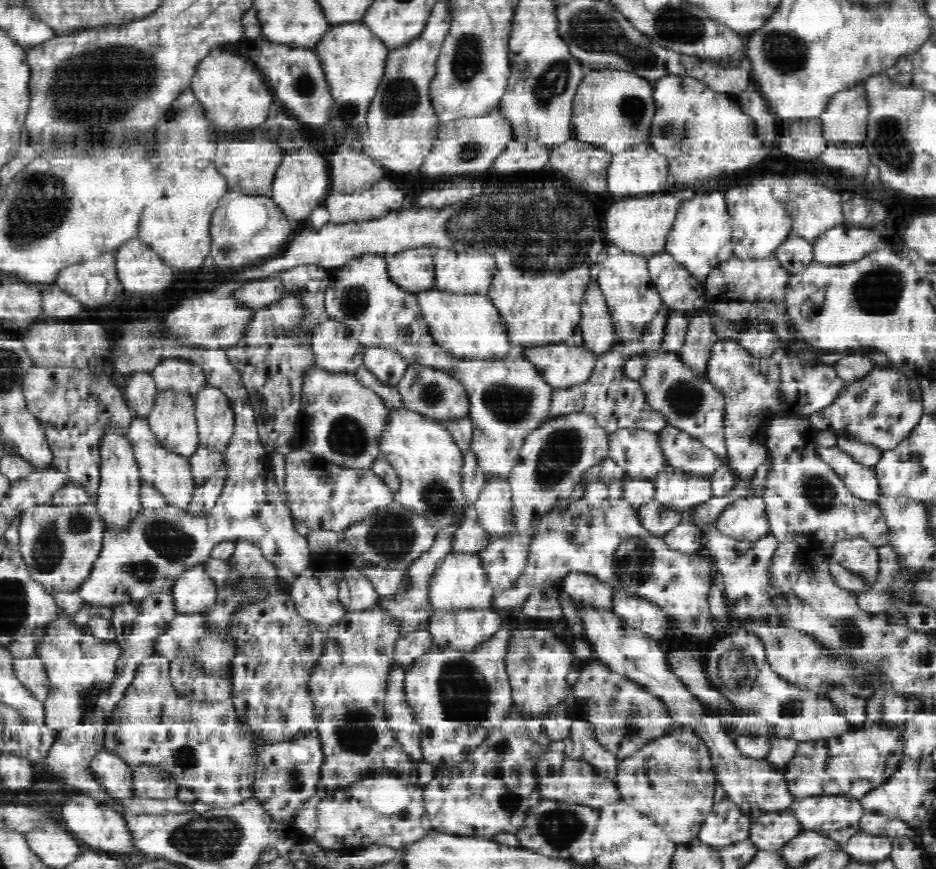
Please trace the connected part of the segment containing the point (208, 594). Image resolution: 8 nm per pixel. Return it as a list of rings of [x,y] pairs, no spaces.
[[[205,562],[186,568],[173,586],[175,607],[179,613],[207,613],[219,604],[220,590],[216,581],[207,573]]]

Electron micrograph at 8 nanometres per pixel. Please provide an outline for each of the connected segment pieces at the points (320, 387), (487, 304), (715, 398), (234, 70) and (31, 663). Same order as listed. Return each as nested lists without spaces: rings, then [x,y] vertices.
[[[314,368],[302,389],[301,409],[296,425],[304,434],[304,451],[312,452],[340,466],[354,469],[370,469],[383,454],[383,438],[391,422],[394,409],[371,388],[358,381],[354,373],[329,373],[324,369]]]
[[[434,287],[420,291],[419,300],[434,341],[455,360],[496,359],[511,351],[502,316],[487,294],[468,294]]]
[[[644,348],[638,352],[643,365],[642,375],[637,381],[644,393],[648,408],[664,415],[666,422],[700,440],[706,448],[717,454],[722,462],[728,460],[725,418],[727,417],[726,394],[708,377],[707,371],[696,371],[692,364],[684,363],[678,350]]]
[[[213,48],[199,62],[195,75],[191,78],[191,90],[195,94],[195,98],[206,106],[208,116],[211,122],[218,127],[227,127],[227,130],[232,130],[233,127],[240,126],[242,129],[264,124],[271,110],[277,105],[274,90],[254,59],[250,59],[244,52],[234,54],[228,50]]]
[[[34,653],[14,658],[13,666],[19,679],[44,702],[49,694],[49,676],[42,655]]]

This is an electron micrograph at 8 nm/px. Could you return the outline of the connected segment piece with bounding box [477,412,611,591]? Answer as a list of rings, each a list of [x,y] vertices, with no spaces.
[[[574,412],[561,415],[548,421],[546,425],[536,429],[525,439],[524,445],[517,455],[516,462],[509,471],[509,483],[511,484],[512,516],[510,516],[509,530],[504,534],[489,534],[488,544],[480,552],[477,552],[484,572],[487,574],[490,585],[494,590],[508,590],[512,588],[527,568],[530,544],[535,536],[535,530],[541,522],[556,508],[564,506],[567,498],[580,482],[584,472],[606,459],[609,454],[609,442],[611,434],[591,414]]]

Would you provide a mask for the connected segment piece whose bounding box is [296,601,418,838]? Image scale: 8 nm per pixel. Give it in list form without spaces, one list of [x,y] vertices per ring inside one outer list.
[[[379,601],[364,610],[348,611],[327,633],[330,634],[330,642],[314,670],[312,696],[316,698],[315,705],[319,711],[320,726],[316,728],[320,732],[320,740],[324,740],[323,751],[328,762],[323,764],[323,786],[319,796],[304,806],[296,822],[301,835],[308,838],[316,830],[317,803],[325,796],[326,790],[349,786],[348,782],[357,782],[360,774],[368,774],[372,768],[378,772],[380,766],[400,770],[400,774],[408,776],[408,782],[418,782],[416,766],[405,756],[401,744],[396,744],[393,730],[385,718],[386,676],[395,663],[394,644],[402,634],[402,622],[391,613],[387,603]]]

